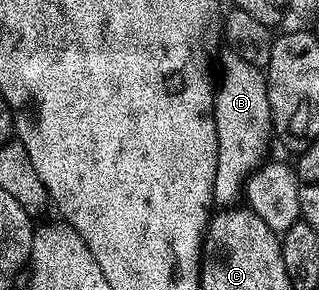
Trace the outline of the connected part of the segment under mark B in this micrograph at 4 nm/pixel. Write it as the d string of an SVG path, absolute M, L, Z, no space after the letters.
M229 53L227 57L224 75L218 78L216 107L212 117L218 136L218 164L212 197L220 208L232 208L241 201L245 182L265 161L270 150L268 141L271 143L274 138L265 71L254 64L246 64L246 60L237 54Z

